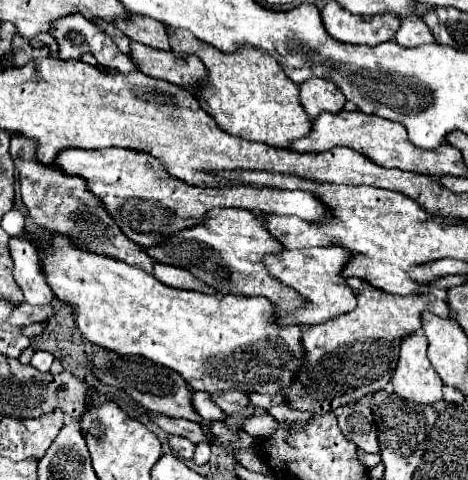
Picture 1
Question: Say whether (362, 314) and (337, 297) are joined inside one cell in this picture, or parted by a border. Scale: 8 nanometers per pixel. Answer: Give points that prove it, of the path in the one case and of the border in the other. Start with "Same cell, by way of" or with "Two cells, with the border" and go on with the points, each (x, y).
Two cells, with the border (334, 319), (339, 317), (339, 315), (352, 311), (357, 304), (355, 292), (351, 289), (351, 286), (345, 283), (346, 280)

